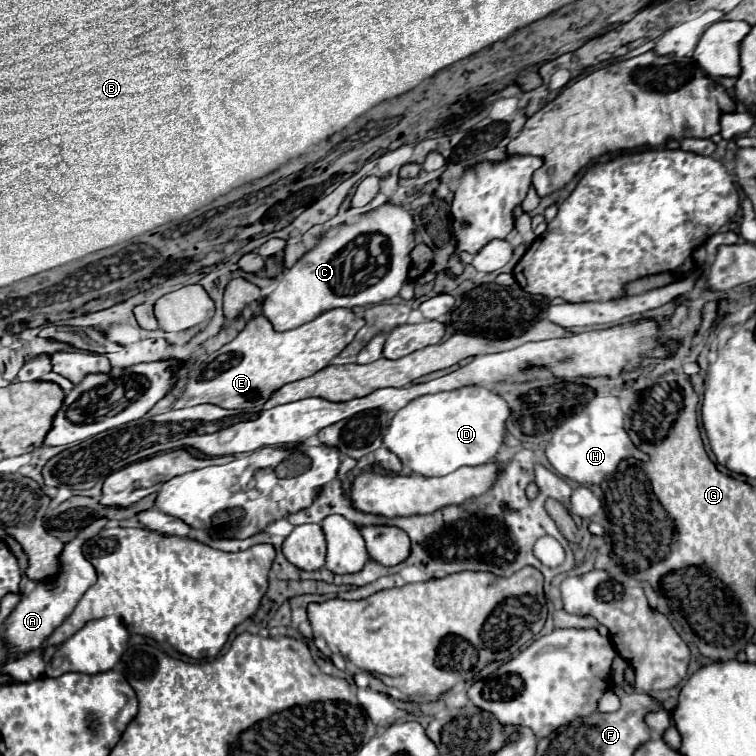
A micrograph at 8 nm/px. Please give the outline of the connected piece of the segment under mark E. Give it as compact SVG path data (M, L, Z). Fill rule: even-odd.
M331 309L297 329L279 333L267 317L259 315L251 319L231 343L207 355L207 359L195 367L183 389L183 397L177 399L173 409L201 403L211 403L223 409L263 409L265 401L283 385L325 369L331 359L353 341L363 325L365 319L357 317L351 309Z

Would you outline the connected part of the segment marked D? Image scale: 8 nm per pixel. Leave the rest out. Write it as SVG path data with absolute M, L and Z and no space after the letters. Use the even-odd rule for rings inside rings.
M467 385L413 399L395 413L383 443L411 473L439 477L459 467L475 467L495 459L503 445L507 419L509 405L497 393L483 385Z

